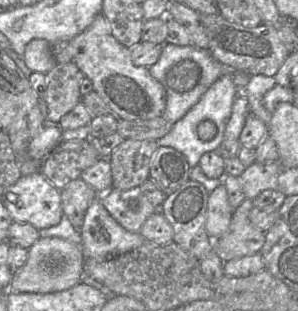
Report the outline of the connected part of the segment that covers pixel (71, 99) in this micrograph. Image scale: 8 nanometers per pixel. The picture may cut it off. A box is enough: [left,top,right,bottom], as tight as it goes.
[42,61,83,125]

